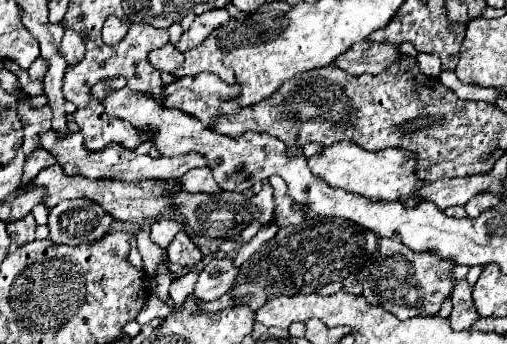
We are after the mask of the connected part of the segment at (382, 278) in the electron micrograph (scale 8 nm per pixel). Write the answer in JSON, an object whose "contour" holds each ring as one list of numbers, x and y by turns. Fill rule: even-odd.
{"contour":[[393,234,391,238,377,236,377,240,379,240,379,252,375,256,367,258,365,264,361,266,361,270,357,272,357,280,363,286,363,296,367,298,367,302,381,306,383,310,387,310,387,308,415,308,415,312,419,312,419,316,435,316,439,312,441,304,447,298,451,298,453,286,457,284,457,280,453,278,455,262,451,258,443,258,435,252,415,252,399,240,399,234]]}

